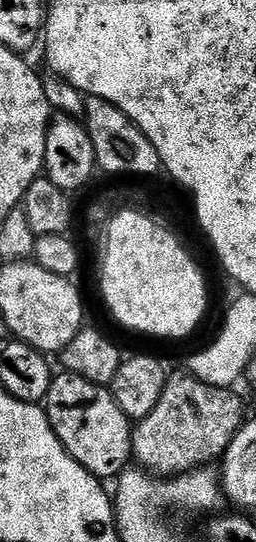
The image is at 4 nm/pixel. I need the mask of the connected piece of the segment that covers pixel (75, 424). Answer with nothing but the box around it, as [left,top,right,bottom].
[45,375,133,478]

